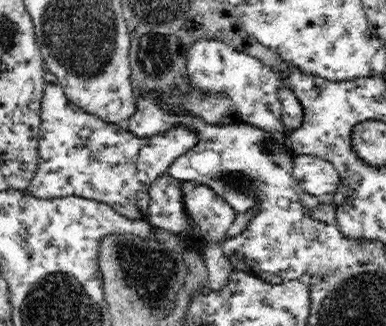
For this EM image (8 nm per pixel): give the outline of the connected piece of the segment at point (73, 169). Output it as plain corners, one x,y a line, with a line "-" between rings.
46,84
41,97
39,124
40,159
33,181
24,189
35,201
53,201
68,196
95,199
107,203
124,218
132,221
148,219
150,211
150,187
164,173
169,172
176,157
183,155
196,144
196,135
191,131
170,130
169,134
142,139
133,135
123,124
112,124
88,115
74,106
56,84

